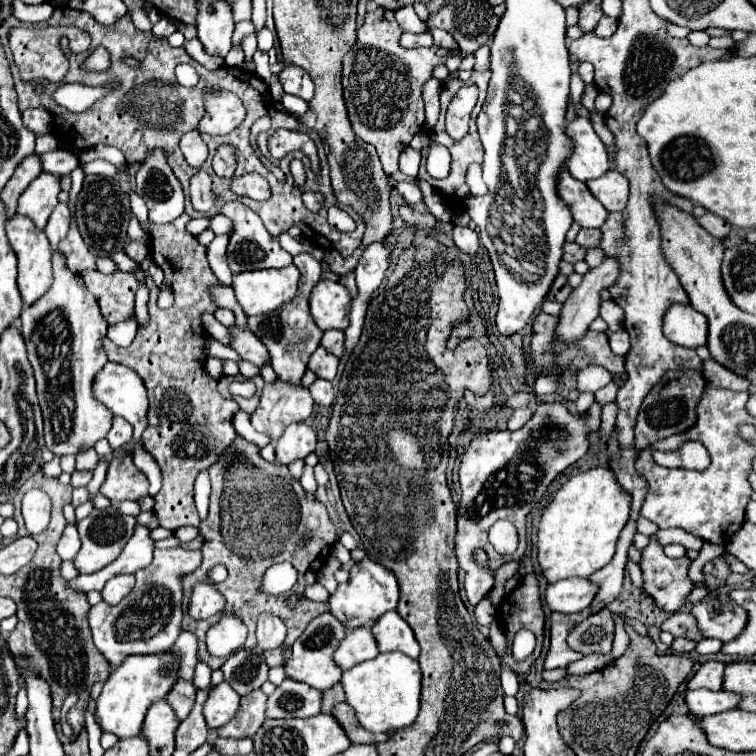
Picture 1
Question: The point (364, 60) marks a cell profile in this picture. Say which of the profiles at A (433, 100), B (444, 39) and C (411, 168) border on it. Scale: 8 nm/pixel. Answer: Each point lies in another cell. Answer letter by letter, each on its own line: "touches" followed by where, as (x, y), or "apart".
A: touches (423, 100)
B: touches (444, 48)
C: touches (398, 157)

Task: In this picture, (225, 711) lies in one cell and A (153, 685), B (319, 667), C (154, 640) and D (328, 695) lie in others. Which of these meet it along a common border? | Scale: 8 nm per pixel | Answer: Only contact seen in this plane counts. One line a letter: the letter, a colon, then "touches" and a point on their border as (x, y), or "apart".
A: apart
B: apart
C: apart
D: apart

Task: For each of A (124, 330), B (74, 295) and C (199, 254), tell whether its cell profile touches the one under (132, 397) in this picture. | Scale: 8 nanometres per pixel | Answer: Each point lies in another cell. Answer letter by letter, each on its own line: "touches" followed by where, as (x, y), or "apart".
A: apart
B: touches (93, 394)
C: touches (143, 385)

